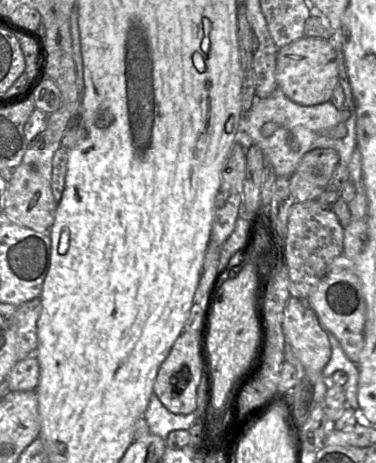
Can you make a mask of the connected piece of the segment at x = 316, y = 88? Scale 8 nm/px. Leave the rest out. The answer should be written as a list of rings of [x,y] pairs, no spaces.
[[[304,36],[277,51],[276,81],[278,87],[293,102],[316,105],[330,101],[333,89],[339,83],[337,54],[325,38]]]

